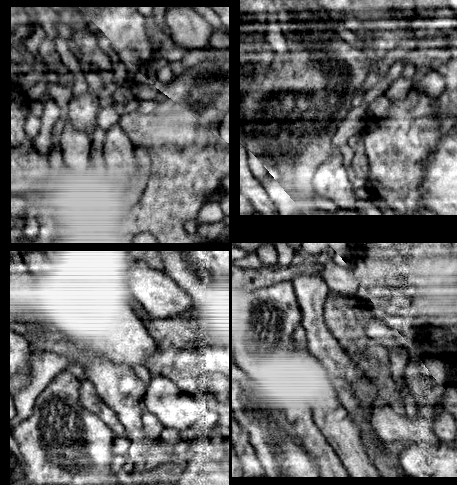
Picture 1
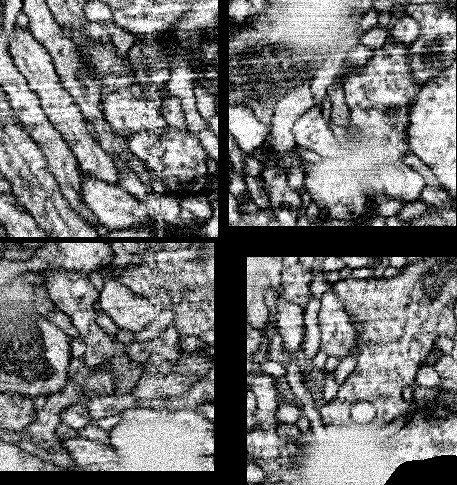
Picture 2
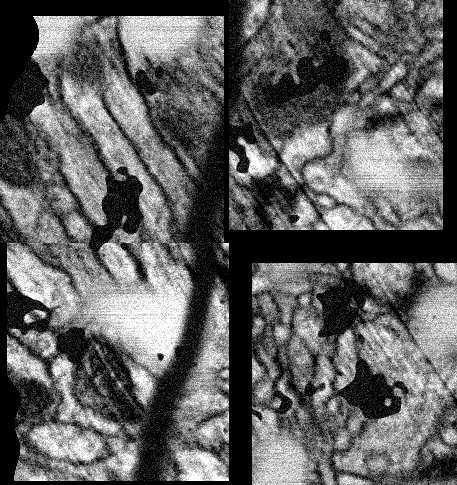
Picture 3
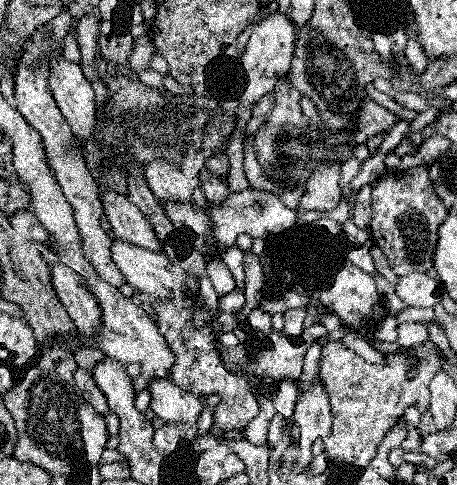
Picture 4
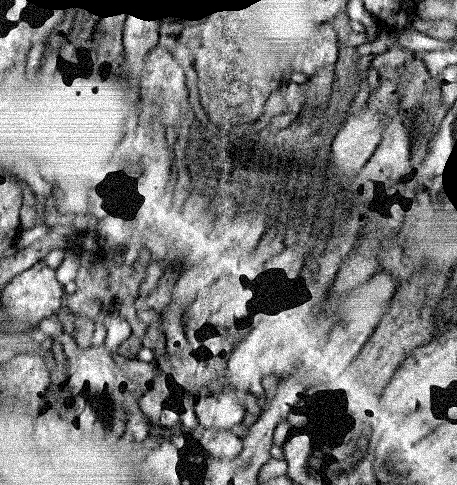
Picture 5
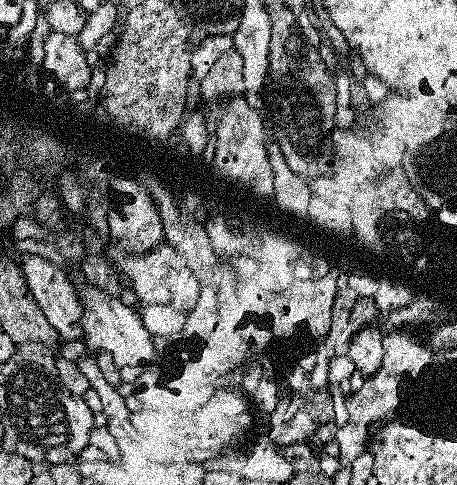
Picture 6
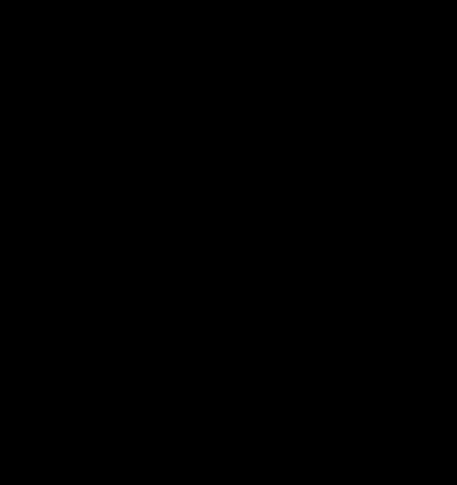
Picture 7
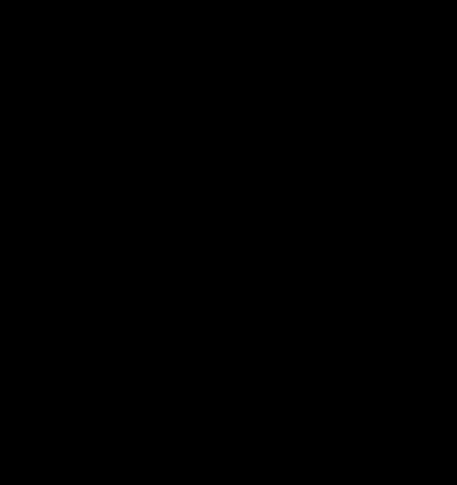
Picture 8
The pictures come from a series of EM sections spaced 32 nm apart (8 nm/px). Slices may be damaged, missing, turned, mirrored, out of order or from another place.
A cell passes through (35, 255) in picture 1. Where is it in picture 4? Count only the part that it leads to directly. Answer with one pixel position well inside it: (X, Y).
(26, 227)

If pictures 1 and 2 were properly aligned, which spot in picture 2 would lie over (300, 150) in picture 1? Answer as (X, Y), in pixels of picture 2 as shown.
(279, 100)

